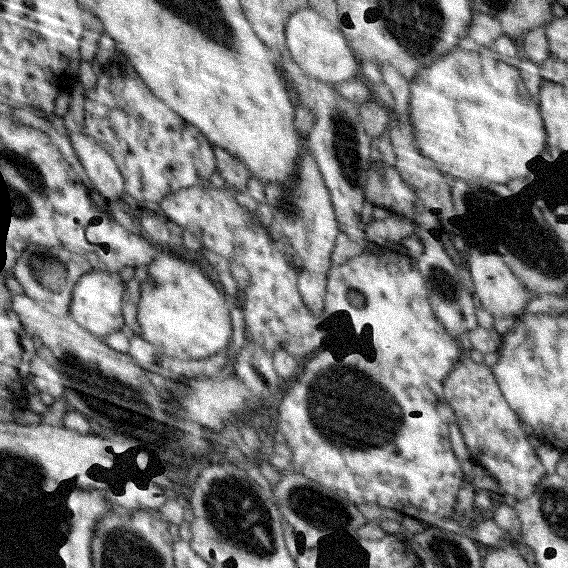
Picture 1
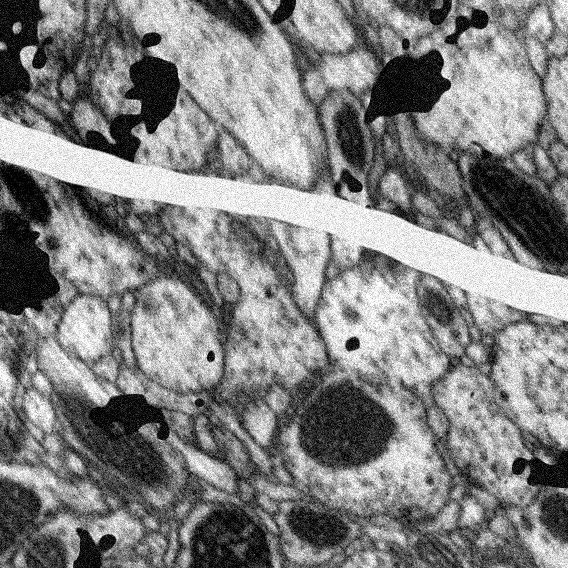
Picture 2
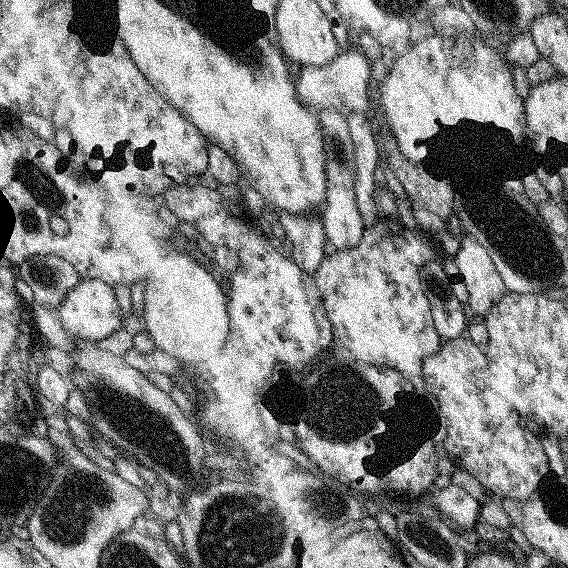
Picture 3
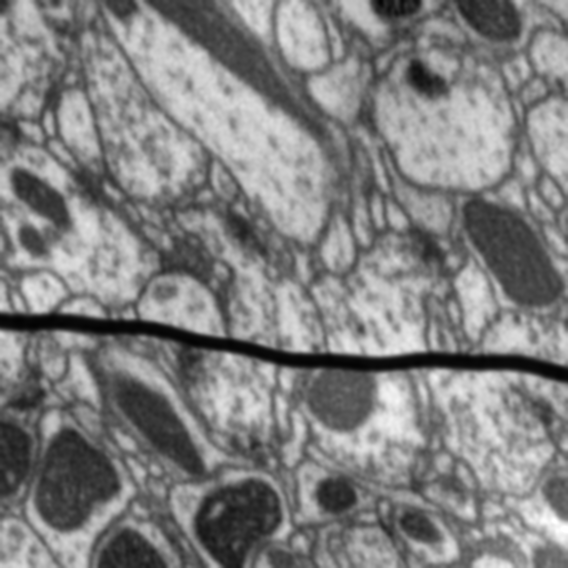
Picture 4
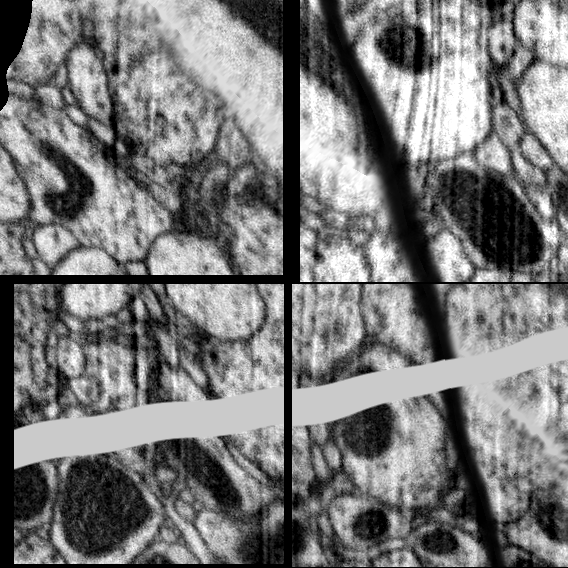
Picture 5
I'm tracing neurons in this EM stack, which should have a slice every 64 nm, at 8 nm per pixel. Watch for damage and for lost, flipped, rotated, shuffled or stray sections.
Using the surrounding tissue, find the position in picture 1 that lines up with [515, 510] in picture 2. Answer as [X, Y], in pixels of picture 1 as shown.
[516, 505]

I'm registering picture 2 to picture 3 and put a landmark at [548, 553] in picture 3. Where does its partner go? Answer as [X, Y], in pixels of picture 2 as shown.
[551, 563]

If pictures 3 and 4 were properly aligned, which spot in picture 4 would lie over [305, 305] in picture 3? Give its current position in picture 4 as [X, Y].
[306, 329]

